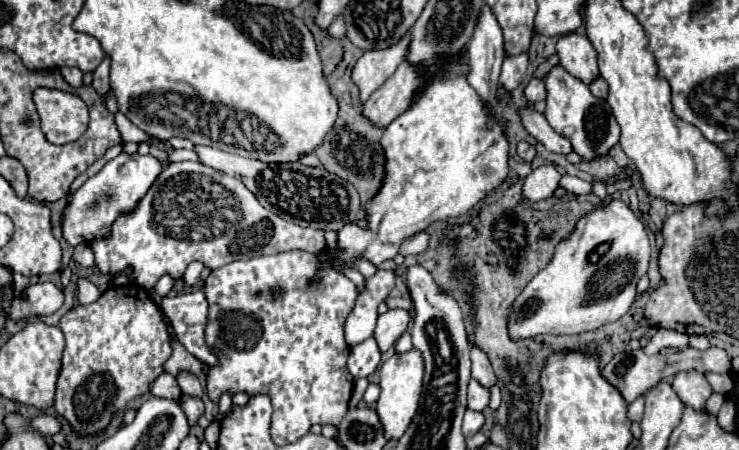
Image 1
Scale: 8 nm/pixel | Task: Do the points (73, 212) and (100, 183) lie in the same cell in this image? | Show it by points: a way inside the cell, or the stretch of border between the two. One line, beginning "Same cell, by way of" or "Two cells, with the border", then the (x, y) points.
Same cell, by way of (89, 192)

